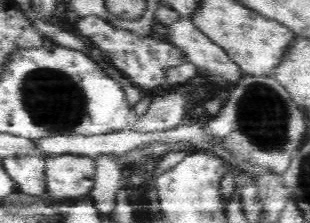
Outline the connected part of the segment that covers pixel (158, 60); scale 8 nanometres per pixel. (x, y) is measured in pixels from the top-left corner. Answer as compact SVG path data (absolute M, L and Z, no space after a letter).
M97 16L82 17L76 24L78 32L87 42L100 48L107 61L116 69L120 70L132 83L136 84L142 91L152 89L153 87L169 87L162 80L162 68L164 66L176 66L185 61L183 52L174 44L167 41L159 41L150 37L138 37L122 29L112 27L110 23L100 19Z

